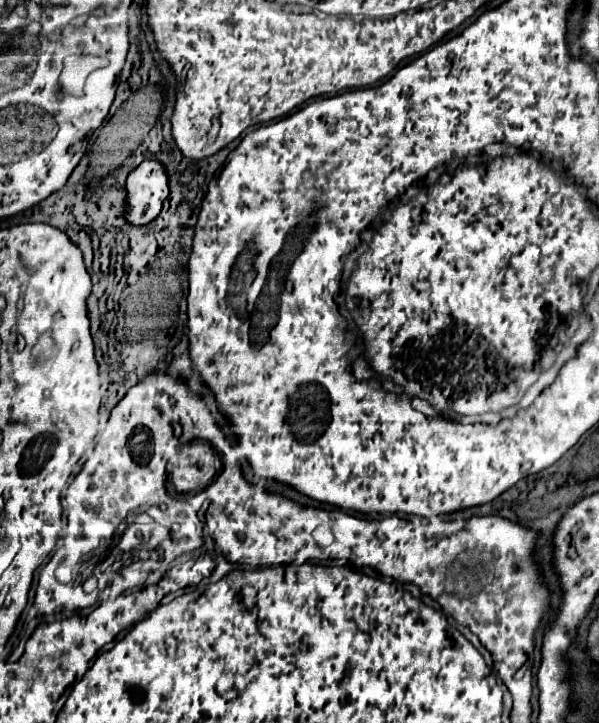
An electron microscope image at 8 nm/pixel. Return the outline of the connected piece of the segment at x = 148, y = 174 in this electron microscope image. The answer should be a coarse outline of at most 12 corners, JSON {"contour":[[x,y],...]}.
{"contour":[[144,160],[128,174],[124,218],[152,222],[168,196],[160,162]]}

